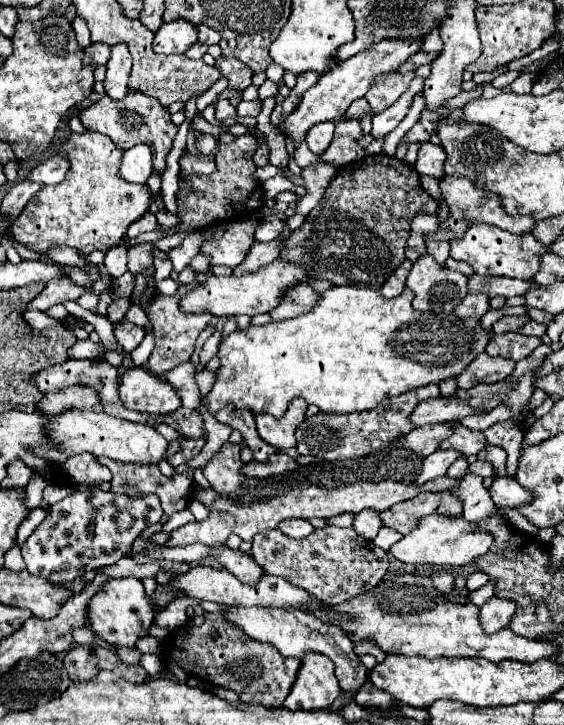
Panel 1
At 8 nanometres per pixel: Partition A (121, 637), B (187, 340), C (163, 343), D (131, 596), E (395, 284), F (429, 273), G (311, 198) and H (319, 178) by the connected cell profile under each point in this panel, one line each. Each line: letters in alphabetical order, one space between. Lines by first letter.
A D
B C
E
F
G H

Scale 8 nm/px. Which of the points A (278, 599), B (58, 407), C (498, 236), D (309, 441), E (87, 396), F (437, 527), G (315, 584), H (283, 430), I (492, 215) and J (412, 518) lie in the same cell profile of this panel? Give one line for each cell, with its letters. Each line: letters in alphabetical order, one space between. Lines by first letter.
A
B E
C
D
F
G
H
I
J

